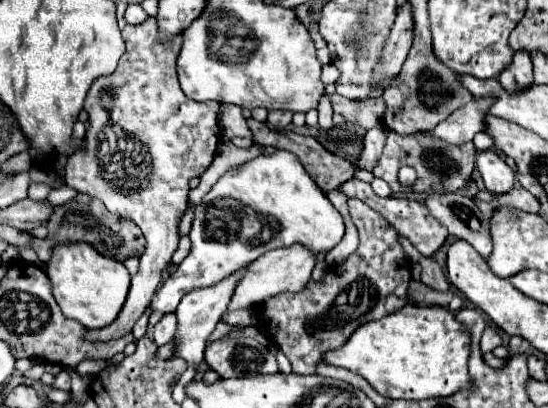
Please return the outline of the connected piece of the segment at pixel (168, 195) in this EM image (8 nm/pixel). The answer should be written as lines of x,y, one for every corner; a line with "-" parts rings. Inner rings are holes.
146,18
142,24
136,26
128,24
122,30
122,38
126,42
126,54
120,60
116,74
96,80
86,96
84,110
88,112
88,122
90,122
84,138
86,150
76,152
68,158
68,164
64,168
64,180
66,186
102,200
110,212
136,222
146,238
146,248
140,256
138,272
132,276
132,286
120,316
106,328
86,330
84,338
90,342
110,342
126,336
128,332
132,332
132,326
140,318
140,314
144,314
144,310
148,308
154,292
158,290
158,284
162,282
162,272
166,270
166,266
172,260
172,254
178,248
180,240
178,224
188,202
188,192
190,192
188,182
190,178
200,176
200,170
204,170
204,166
212,164
220,140
220,126
218,126
220,104
194,102
180,88
176,76
176,54
180,52
182,38
174,38
172,42
160,46
156,42
156,18
-
110,134
116,136
114,150
112,150
112,140
108,140

